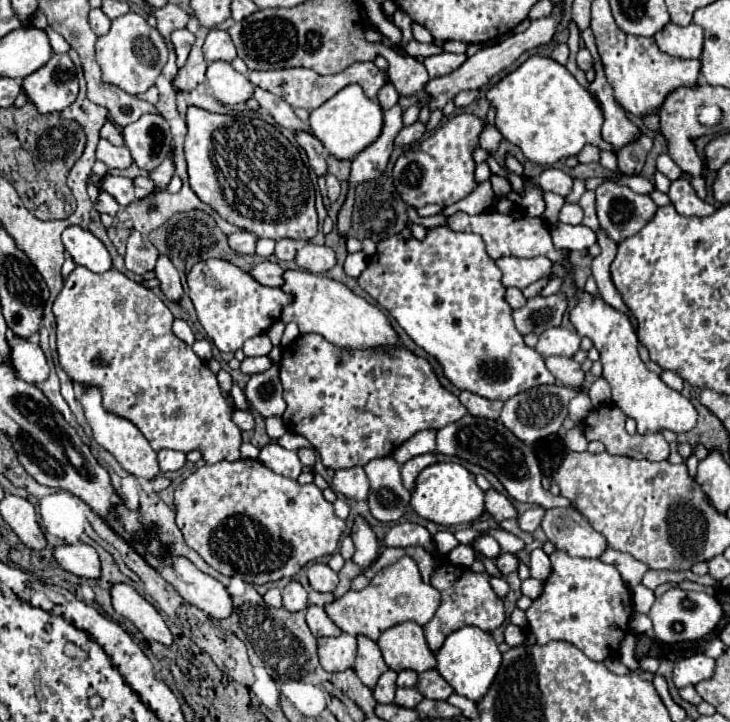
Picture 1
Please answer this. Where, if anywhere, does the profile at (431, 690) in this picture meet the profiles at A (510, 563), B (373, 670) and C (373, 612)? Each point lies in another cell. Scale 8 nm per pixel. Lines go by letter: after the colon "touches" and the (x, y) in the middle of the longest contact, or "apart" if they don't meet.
A: apart
B: apart
C: apart

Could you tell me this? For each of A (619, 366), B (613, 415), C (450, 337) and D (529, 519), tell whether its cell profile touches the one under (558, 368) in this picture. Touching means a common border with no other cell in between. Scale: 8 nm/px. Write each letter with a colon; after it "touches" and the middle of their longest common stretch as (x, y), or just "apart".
A: apart
B: apart
C: touches (549, 371)
D: apart

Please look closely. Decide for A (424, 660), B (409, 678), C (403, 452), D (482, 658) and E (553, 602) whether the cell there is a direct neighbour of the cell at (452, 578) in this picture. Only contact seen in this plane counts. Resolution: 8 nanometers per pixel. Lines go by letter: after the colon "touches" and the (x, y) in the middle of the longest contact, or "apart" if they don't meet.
A: touches (426, 640)
B: apart
C: apart
D: touches (461, 628)
E: apart

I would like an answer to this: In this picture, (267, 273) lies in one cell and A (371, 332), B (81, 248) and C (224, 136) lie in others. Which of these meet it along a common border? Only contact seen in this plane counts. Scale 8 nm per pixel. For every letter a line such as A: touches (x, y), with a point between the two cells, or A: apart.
A: touches (282, 278)
B: apart
C: apart

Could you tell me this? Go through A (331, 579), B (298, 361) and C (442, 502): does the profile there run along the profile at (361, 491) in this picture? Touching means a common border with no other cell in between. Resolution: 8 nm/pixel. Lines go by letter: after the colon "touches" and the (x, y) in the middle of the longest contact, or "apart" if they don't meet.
A: apart
B: touches (349, 467)
C: apart

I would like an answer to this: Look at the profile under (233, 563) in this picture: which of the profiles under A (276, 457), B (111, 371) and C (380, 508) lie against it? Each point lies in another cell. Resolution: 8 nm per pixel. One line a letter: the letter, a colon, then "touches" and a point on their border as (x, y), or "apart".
A: touches (274, 470)
B: touches (222, 460)
C: apart

